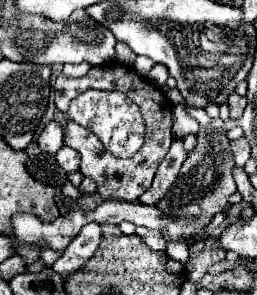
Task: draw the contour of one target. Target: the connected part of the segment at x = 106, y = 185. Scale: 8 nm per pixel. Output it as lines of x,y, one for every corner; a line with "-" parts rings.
108,62
104,66
92,66
90,72
82,78
68,78
64,74
60,74
54,82
56,88
56,108
66,114
68,112
68,104
70,100
74,100
76,96
80,96
82,92
96,88
96,90
120,90
126,96
130,96
138,106
140,112
144,116
144,124
146,124
146,140
142,144
142,148
130,156
130,158
118,158
112,156
102,144
100,138
96,138
96,134
88,132
86,128
72,124
70,120
64,126
64,144
78,150
82,156
80,162
80,172
88,178
92,178
96,182
96,190
102,198
106,200
124,200
124,202
136,202
152,184
154,174
160,166
160,162
164,160
174,136
172,136
172,108
174,104
164,96
164,92
154,86
152,82
148,82
146,78
138,76
136,70
132,66
124,66
118,62

